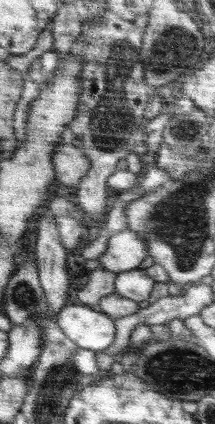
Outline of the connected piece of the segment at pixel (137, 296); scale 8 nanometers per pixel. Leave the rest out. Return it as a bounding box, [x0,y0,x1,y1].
[115,268,155,301]

